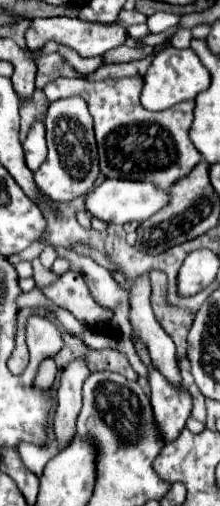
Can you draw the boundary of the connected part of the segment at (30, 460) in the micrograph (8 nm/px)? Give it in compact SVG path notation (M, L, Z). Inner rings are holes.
M56 440L48 448L38 448L38 446L32 446L32 444L20 444L18 446L18 452L20 452L24 466L36 476L42 476L44 466L48 464L50 458L54 458L58 454L58 450L60 448L58 448Z

